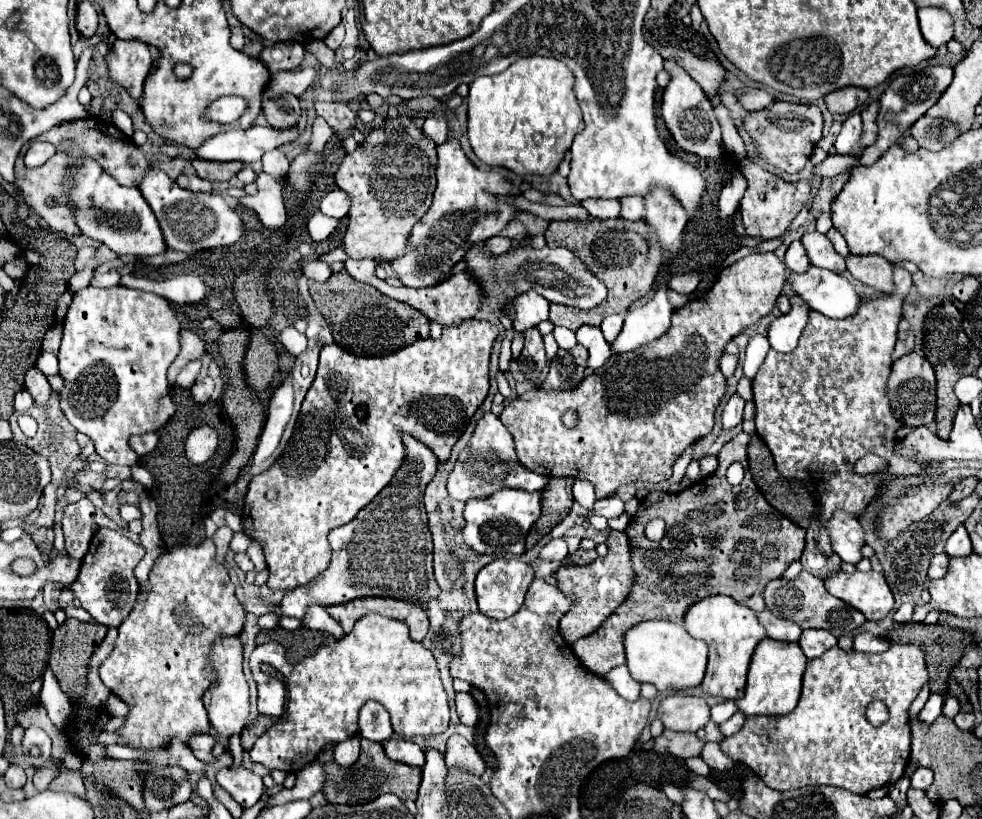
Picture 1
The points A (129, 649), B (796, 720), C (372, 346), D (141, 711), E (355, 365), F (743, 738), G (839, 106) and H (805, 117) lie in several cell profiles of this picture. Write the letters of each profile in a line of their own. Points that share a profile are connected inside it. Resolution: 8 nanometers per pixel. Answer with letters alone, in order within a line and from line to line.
A D
B F
C
E
G
H

